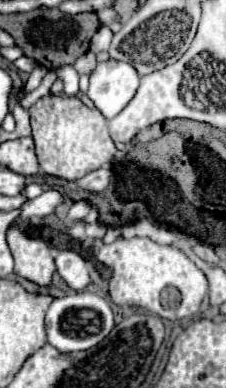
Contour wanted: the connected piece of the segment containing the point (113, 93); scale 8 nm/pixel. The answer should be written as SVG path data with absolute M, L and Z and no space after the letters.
M110 58L100 62L90 74L90 88L86 94L104 114L104 118L110 120L132 100L138 88L138 80L140 74L132 64Z

